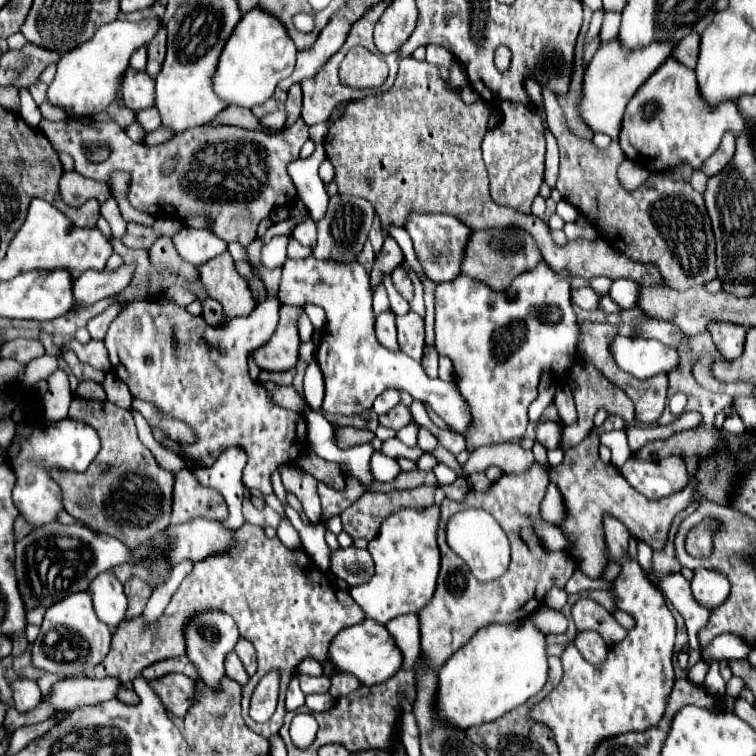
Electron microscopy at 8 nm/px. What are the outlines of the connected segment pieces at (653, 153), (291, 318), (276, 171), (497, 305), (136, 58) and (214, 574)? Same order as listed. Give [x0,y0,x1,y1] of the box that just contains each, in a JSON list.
[[619,58,745,172],[253,306,303,372],[38,118,309,246],[435,262,581,448],[129,46,147,70],[95,522,365,738]]

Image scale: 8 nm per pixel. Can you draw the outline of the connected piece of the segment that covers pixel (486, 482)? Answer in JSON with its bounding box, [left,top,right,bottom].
[467,472,491,492]

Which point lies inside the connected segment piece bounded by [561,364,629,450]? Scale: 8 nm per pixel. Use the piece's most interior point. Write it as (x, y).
(591, 391)

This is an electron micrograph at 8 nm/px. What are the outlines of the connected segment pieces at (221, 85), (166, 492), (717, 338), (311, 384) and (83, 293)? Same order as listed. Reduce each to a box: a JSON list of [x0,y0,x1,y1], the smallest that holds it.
[[211,8,297,108],[53,396,175,548],[709,324,745,360],[305,362,323,408],[73,266,135,312]]

